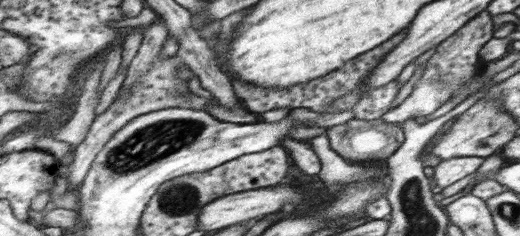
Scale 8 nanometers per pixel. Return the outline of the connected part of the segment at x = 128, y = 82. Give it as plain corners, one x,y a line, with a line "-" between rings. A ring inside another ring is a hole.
155,19
153,23
144,27
140,46
130,63
128,63
125,78
116,94
116,98
105,111
93,118
84,140
71,149
73,152
72,162
68,165
59,165
58,175
66,178
67,191
76,192
77,187
83,182
91,162
95,160
95,156
100,152
100,149
104,148
108,140
111,140
112,134
119,131
122,126
128,124
128,121
134,117
139,117
155,110
190,107
196,111
206,111
215,119
219,119
220,122
252,124
260,121
258,113
248,111
246,108
228,110
228,108
222,108
214,99
208,100
192,94
187,86
184,86
186,82
180,82
180,78
176,78
174,58
162,58
160,56
160,49
163,48
167,36
168,29
162,20

